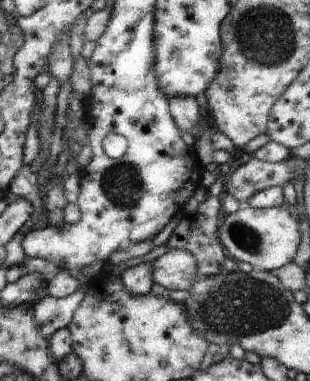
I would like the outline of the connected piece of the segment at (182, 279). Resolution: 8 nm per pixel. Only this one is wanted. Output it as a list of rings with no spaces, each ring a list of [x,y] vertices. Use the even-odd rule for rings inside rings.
[[[183,249],[169,250],[153,264],[154,282],[168,290],[191,291],[201,278],[195,255]]]

